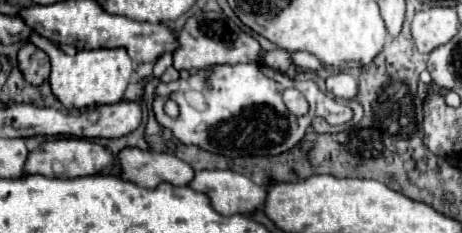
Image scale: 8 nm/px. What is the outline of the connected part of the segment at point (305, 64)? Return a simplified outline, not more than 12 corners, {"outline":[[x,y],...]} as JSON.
{"outline":[[293,52],[291,62],[301,70],[319,70],[323,64],[309,52]]}

